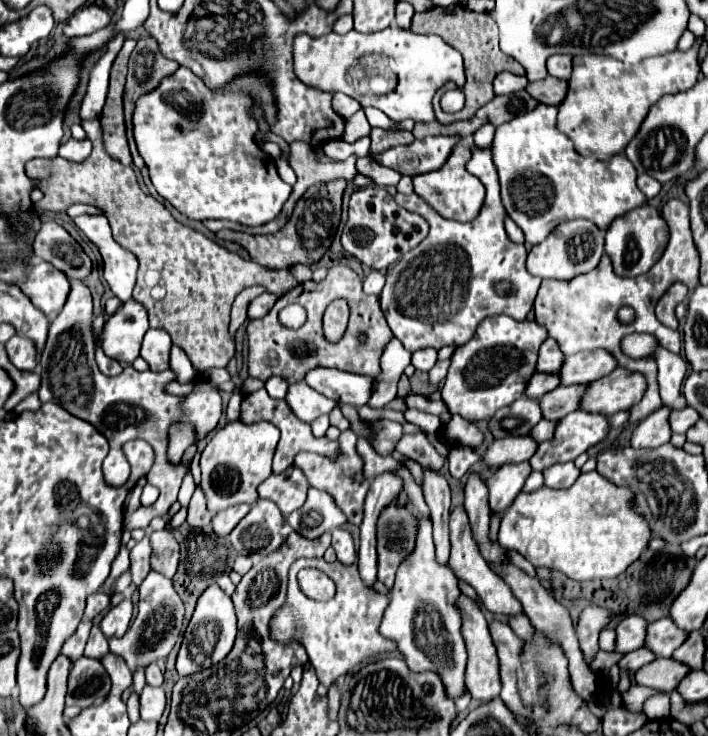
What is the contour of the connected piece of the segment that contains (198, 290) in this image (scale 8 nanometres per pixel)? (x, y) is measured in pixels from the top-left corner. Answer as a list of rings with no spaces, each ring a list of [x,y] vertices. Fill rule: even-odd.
[[[82,121],[82,127],[94,145],[86,161],[74,163],[52,157],[30,159],[26,163],[28,177],[40,179],[40,189],[44,191],[44,199],[36,205],[38,213],[66,211],[72,203],[86,203],[104,211],[114,239],[136,253],[140,261],[132,297],[146,307],[150,327],[164,329],[172,337],[172,343],[186,351],[198,373],[208,367],[226,367],[234,355],[234,343],[228,335],[228,313],[234,297],[242,289],[254,285],[266,287],[268,293],[284,295],[292,285],[296,287],[298,281],[288,269],[262,269],[260,265],[226,251],[192,227],[178,223],[162,203],[152,195],[142,193],[132,167],[124,167],[104,151],[100,121]],[[42,173],[52,175],[42,181]]]

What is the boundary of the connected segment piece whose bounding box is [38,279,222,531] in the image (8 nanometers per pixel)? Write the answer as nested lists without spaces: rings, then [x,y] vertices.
[[[70,279],[70,293],[68,293],[68,301],[64,303],[64,309],[58,313],[58,317],[50,323],[50,331],[48,331],[48,341],[46,341],[46,347],[40,355],[40,365],[42,365],[42,387],[38,391],[40,395],[40,401],[42,403],[56,403],[60,407],[64,407],[68,413],[92,423],[108,441],[110,441],[110,449],[112,445],[122,445],[124,441],[130,441],[130,439],[142,439],[142,441],[148,441],[156,453],[156,461],[146,477],[146,483],[154,485],[160,489],[160,497],[154,505],[150,507],[140,507],[138,511],[134,511],[128,521],[124,521],[124,531],[134,531],[134,529],[146,529],[150,525],[150,521],[154,517],[164,517],[170,509],[170,505],[176,501],[178,497],[178,489],[180,489],[180,483],[182,483],[182,477],[184,477],[184,467],[180,465],[170,465],[168,459],[166,459],[166,443],[168,443],[168,425],[172,421],[178,421],[178,419],[186,419],[186,421],[192,421],[194,427],[196,427],[196,439],[202,439],[208,431],[212,431],[218,421],[220,421],[220,413],[222,413],[222,399],[220,399],[220,393],[206,381],[200,381],[196,391],[186,395],[184,397],[184,405],[180,405],[180,399],[182,397],[174,397],[174,395],[168,395],[164,393],[164,385],[168,381],[174,379],[174,373],[168,369],[164,373],[152,373],[152,371],[144,371],[144,373],[138,373],[136,369],[133,369],[131,365],[125,365],[124,370],[120,375],[116,377],[108,377],[104,375],[98,365],[96,365],[96,359],[94,359],[94,331],[92,331],[92,297],[90,297],[90,289],[84,285],[84,281],[76,281],[76,279]]]

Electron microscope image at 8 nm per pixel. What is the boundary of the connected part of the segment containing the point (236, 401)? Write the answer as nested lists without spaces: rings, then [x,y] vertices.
[[[236,391],[230,401],[228,401],[228,407],[226,407],[226,417],[228,421],[236,421],[238,415],[240,415],[240,401],[242,401],[242,395]]]

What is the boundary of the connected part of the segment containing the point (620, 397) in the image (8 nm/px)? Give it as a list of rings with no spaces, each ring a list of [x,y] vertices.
[[[614,369],[606,377],[588,383],[584,397],[580,397],[580,409],[588,409],[590,413],[604,413],[610,417],[612,413],[626,411],[638,403],[644,395],[644,389],[646,381],[640,373]]]

